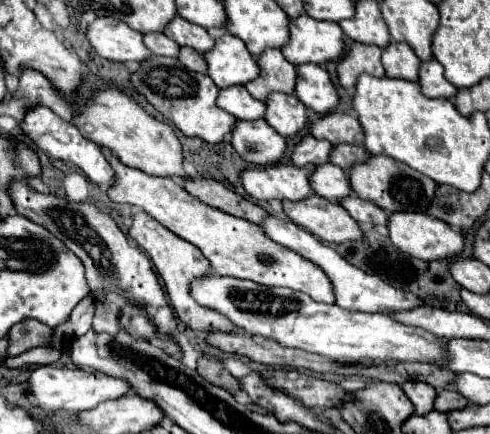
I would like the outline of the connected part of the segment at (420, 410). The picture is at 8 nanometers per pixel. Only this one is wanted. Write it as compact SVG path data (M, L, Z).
M406 381L402 385L404 393L408 395L408 399L414 403L416 407L416 415L426 415L434 409L434 399L436 399L436 389L428 383L420 383L420 381Z

